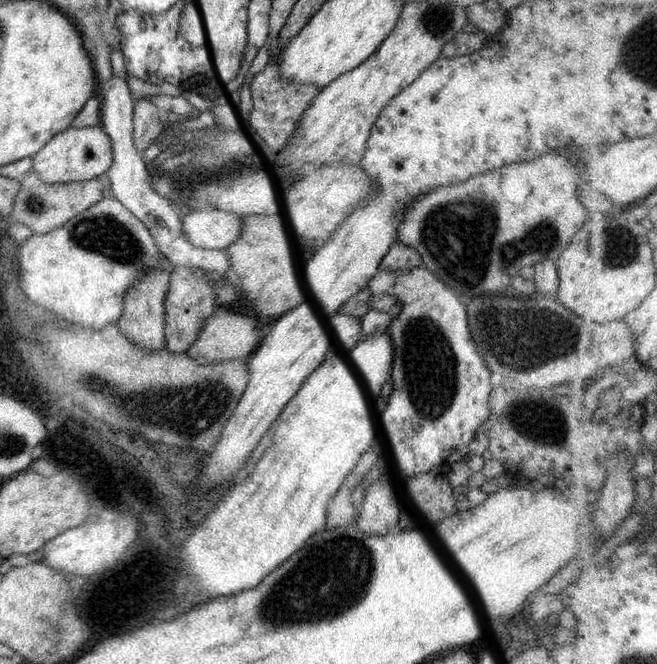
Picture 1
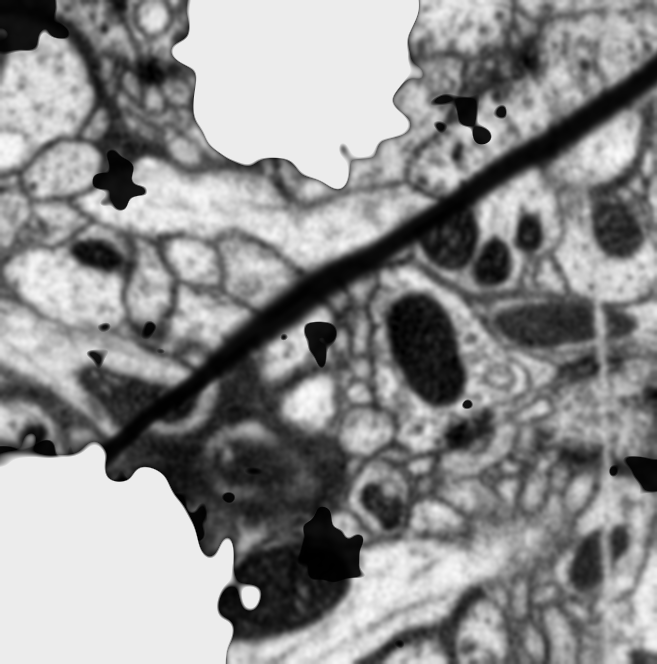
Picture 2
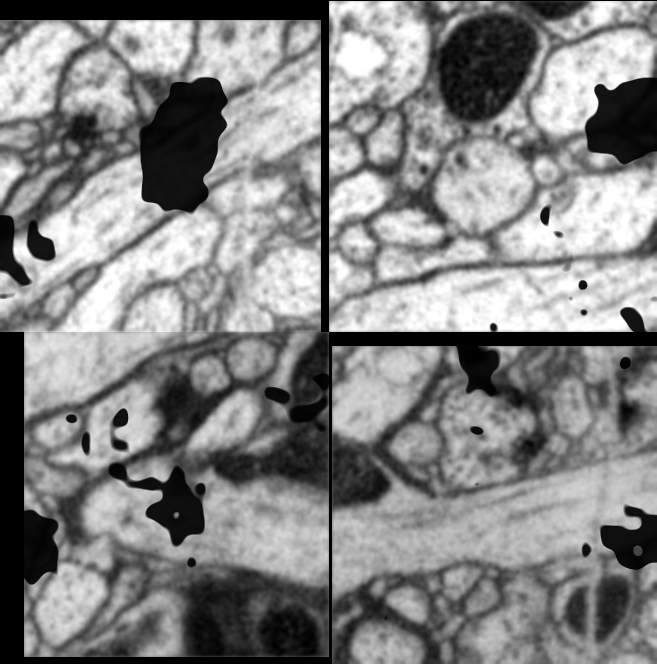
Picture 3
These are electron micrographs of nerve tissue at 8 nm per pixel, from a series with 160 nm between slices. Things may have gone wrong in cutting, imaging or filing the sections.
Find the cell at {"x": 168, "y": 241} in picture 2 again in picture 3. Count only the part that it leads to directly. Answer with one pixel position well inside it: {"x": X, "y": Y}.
{"x": 413, "y": 226}

